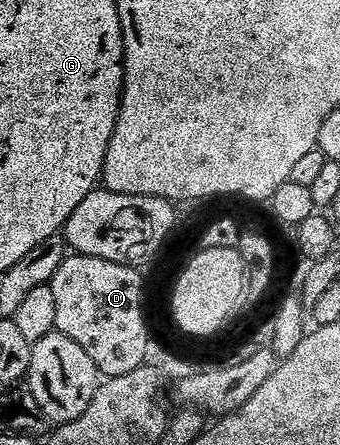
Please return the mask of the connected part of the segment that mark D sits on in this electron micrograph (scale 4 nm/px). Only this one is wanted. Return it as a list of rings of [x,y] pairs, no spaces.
[[[72,253],[61,264],[61,268],[57,268],[49,284],[53,288],[57,308],[56,331],[73,340],[73,344],[85,348],[85,356],[93,360],[93,364],[104,379],[125,376],[141,368],[148,361],[149,341],[144,337],[142,315],[139,315],[139,301],[145,291],[145,278],[139,273],[140,271],[134,266],[122,266],[113,264],[109,260]]]

